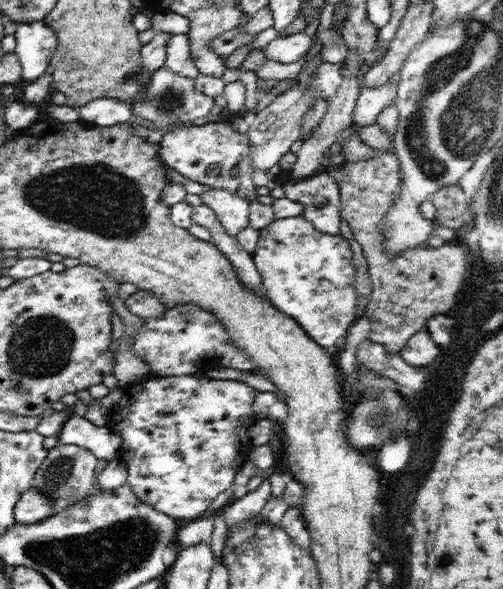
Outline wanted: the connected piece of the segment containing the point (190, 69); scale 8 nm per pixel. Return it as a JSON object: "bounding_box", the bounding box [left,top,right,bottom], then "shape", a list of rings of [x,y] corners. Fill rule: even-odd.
{"bounding_box":[163,35,199,80],"shape":[[[172,35],[168,43],[167,59],[163,64],[163,69],[189,80],[199,77],[199,70],[195,62],[189,60],[191,42],[189,36]]]}

